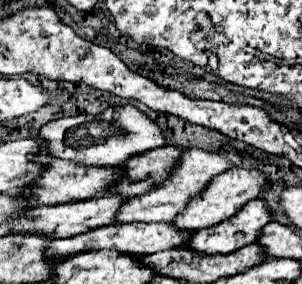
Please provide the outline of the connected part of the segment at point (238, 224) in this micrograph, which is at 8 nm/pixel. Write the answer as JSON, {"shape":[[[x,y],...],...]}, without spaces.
{"shape":[[[253,199],[251,203],[245,203],[231,219],[191,233],[185,247],[203,255],[231,253],[245,245],[251,245],[257,239],[259,229],[269,221],[271,213],[265,207],[265,201]]]}

